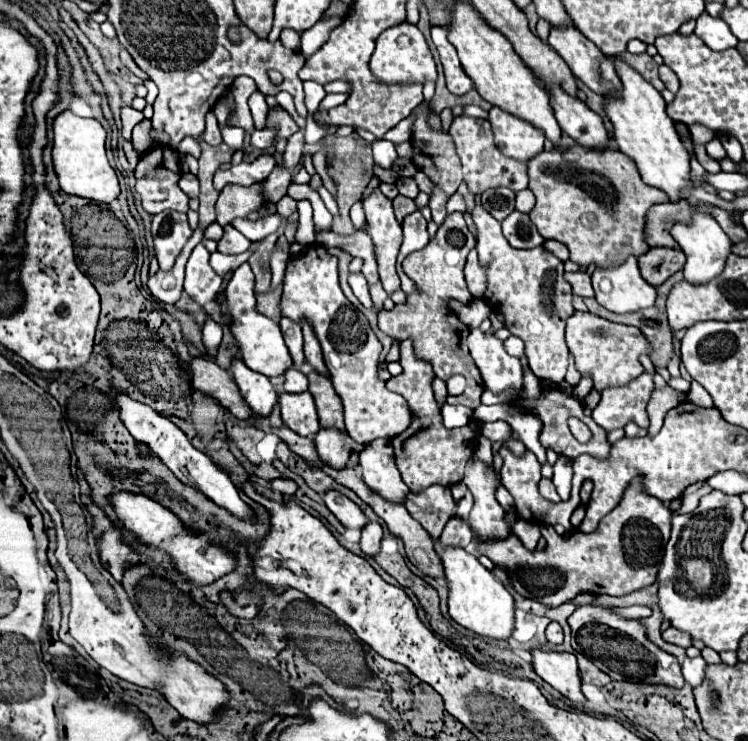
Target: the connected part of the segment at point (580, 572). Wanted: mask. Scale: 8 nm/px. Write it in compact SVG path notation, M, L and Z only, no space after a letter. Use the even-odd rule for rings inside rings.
M634 479L634 483L630 483L630 487L626 487L622 501L600 521L600 525L594 533L576 531L564 539L556 533L552 525L541 524L540 531L546 541L546 549L534 551L534 553L526 551L514 534L509 535L506 539L498 539L498 543L478 543L478 539L474 539L474 543L476 543L476 549L482 555L486 555L488 559L492 559L496 565L502 565L508 571L514 571L514 575L510 575L510 581L522 597L534 599L546 607L558 607L558 605L574 599L582 591L592 591L596 595L600 595L600 593L628 595L632 591L652 585L656 581L656 573L662 563L664 545L670 539L670 523L672 523L672 511L660 499L654 499L652 495L646 493L642 479Z

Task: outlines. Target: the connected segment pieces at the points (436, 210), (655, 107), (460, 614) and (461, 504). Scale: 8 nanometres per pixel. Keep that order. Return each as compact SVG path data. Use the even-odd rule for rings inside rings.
M436 191L430 195L430 211L432 211L432 219L436 225L440 225L444 221L446 213L446 193L444 191Z
M614 61L614 65L624 85L620 93L606 97L606 113L614 123L616 145L638 165L638 171L648 185L662 189L670 201L676 203L680 201L680 191L692 189L694 181L690 175L690 155L674 129L674 121L666 113L666 101L650 83L646 83L646 79L642 79L642 75L638 75L638 71L622 61Z
M462 547L442 549L440 559L442 559L444 573L450 587L450 595L448 595L450 617L458 625L462 625L464 629L476 635L498 639L498 641L510 639L514 631L514 599L506 591L506 587L492 575L492 571L480 565L476 555L468 553Z
M466 493L460 501L458 501L458 511L456 511L456 517L460 517L460 519L468 519L468 513L470 513L470 509L472 509L472 505L474 505L474 501L472 501L472 495L470 493Z

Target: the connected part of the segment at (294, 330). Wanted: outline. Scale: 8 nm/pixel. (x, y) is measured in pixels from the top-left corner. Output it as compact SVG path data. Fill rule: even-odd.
M282 317L280 329L282 329L282 335L284 335L286 347L290 349L294 367L300 369L300 365L306 361L306 359L304 359L304 351L302 351L302 329L300 329L298 323L294 323L294 321L288 319L288 317Z

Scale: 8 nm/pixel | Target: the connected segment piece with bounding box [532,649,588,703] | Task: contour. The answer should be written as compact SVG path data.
M532 651L534 671L550 683L556 691L568 697L574 703L586 703L588 699L582 693L582 681L578 677L578 661L572 653L554 653L554 651Z

